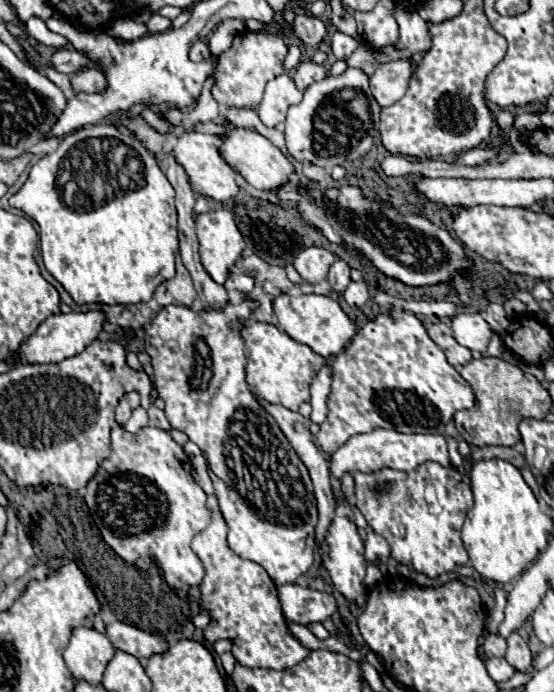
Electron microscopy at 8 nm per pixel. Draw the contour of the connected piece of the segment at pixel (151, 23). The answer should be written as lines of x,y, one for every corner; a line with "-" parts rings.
151,12
151,18
147,20
147,28
151,34
157,34
157,32
165,32
171,28
171,20
157,14
157,12

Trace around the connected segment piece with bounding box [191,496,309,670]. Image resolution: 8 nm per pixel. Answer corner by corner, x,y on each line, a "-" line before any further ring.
207,496
207,508
211,510
211,524
199,532
191,548
205,564
205,576
201,580
201,600
209,610
213,622
205,628
205,638
217,642
221,638
233,640
233,656
243,666
251,668
291,668
301,662
309,650
295,640
287,630
287,620
281,612
277,598
277,586
269,578
263,566
239,558
227,546
227,524
221,516
215,496

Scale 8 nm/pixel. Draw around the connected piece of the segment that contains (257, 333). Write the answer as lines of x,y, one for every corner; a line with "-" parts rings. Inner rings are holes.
255,320
247,322
241,328
241,338
249,360
245,368
247,384
255,388
255,392
261,398
273,404
281,404
293,412
297,412
297,408
303,402
309,402
309,384
325,362
319,354
315,354
305,344
297,344
291,336
287,336
277,326
265,322
255,322

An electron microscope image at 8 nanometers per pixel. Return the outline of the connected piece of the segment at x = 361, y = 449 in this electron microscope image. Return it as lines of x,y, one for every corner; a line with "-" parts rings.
373,430
369,434
357,434
349,438
345,446
341,446
335,454
331,454
329,468
331,474
341,478
345,472
375,472
379,468
395,468
395,470
413,470
423,462
437,462
441,466
449,466
447,442
443,434
401,434
397,430

